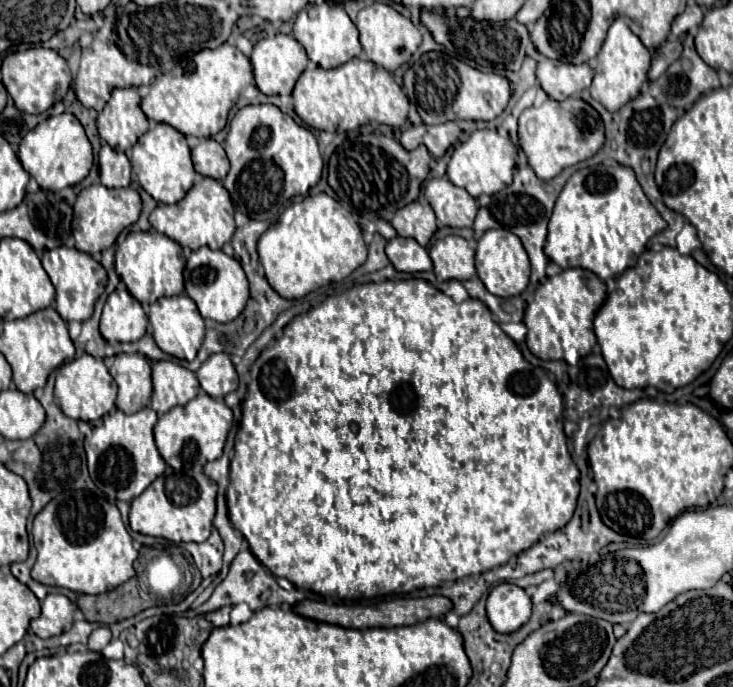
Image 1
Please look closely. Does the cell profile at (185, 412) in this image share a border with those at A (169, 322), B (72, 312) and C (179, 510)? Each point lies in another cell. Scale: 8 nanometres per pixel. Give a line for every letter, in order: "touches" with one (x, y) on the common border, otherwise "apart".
A: apart
B: apart
C: touches (183, 468)

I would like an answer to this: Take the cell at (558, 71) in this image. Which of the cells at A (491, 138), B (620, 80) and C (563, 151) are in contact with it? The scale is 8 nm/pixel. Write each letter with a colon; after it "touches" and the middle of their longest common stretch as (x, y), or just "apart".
A: apart
B: touches (592, 77)
C: touches (563, 99)

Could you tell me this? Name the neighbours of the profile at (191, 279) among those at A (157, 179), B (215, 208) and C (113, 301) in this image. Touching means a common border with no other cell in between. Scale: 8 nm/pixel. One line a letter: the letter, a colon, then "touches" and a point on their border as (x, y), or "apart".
A: apart
B: touches (207, 246)
C: apart

